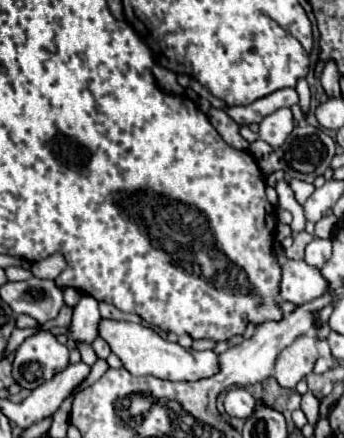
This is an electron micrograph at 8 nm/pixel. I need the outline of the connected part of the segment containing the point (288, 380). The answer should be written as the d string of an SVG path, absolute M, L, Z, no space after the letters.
M300 336L294 340L294 344L286 346L278 360L276 360L276 380L284 388L294 388L298 380L302 380L308 372L312 372L312 366L318 358L316 338L312 336Z

